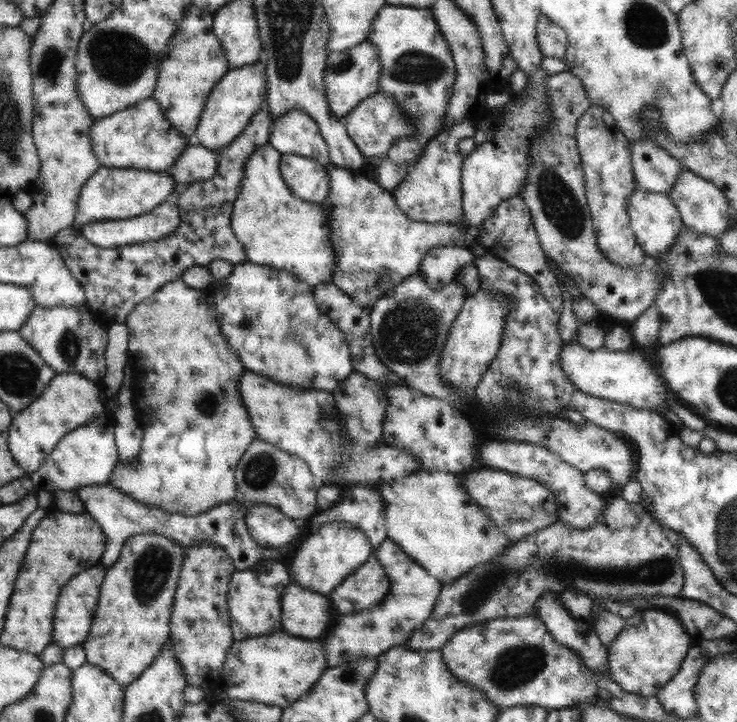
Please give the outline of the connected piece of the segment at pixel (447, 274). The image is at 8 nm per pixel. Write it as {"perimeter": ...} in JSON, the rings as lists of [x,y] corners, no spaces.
{"perimeter":[[[457,244],[450,246],[435,246],[429,250],[422,259],[420,273],[430,288],[434,290],[442,290],[444,286],[448,286],[449,282],[456,276],[459,268],[466,264],[473,263],[475,254],[466,246],[458,246]]]}

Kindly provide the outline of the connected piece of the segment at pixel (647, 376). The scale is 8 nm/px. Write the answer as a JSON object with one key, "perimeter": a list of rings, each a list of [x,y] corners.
{"perimeter":[[[564,342],[559,358],[562,370],[583,393],[594,395],[618,404],[627,404],[638,410],[655,412],[668,408],[669,386],[654,370],[654,362],[638,349],[611,351],[604,348],[590,350],[576,342]]]}

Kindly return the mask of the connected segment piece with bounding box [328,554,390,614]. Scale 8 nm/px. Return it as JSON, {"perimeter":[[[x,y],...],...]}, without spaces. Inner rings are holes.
{"perimeter":[[[372,554],[362,566],[336,586],[328,597],[338,608],[338,612],[350,614],[382,602],[389,590],[387,574],[380,561]]]}

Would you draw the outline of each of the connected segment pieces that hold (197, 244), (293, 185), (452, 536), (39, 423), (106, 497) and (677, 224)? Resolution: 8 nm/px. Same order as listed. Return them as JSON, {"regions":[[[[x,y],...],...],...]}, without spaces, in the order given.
{"regions":[[[[265,100],[246,128],[229,145],[217,152],[216,175],[209,180],[186,186],[186,190],[180,194],[177,205],[182,222],[178,230],[163,239],[103,247],[86,240],[81,231],[73,227],[60,230],[51,238],[50,243],[61,254],[72,276],[82,284],[87,305],[101,322],[107,326],[125,323],[134,306],[150,298],[167,282],[178,279],[186,268],[194,265],[208,266],[217,259],[228,260],[234,265],[248,261],[242,243],[232,231],[231,215],[234,201],[242,187],[246,162],[257,148],[267,144],[273,123],[274,118]]],[[[281,154],[279,168],[281,178],[294,197],[321,205],[328,199],[328,174],[318,162],[296,154]]],[[[420,468],[406,477],[382,478],[376,483],[387,508],[387,536],[442,585],[454,582],[483,562],[489,563],[512,545],[469,497],[461,475]]],[[[56,373],[42,394],[26,408],[15,412],[10,423],[9,449],[14,460],[34,479],[34,472],[46,460],[57,442],[76,428],[88,425],[106,409],[107,398],[100,383],[78,373]]],[[[114,485],[83,486],[77,488],[76,494],[83,500],[85,512],[98,522],[106,535],[106,550],[101,556],[100,562],[110,568],[119,558],[120,551],[127,538],[135,534],[161,534],[171,541],[177,542],[184,550],[194,545],[202,545],[206,539],[214,541],[214,545],[220,545],[233,560],[235,570],[247,570],[262,559],[279,559],[278,548],[266,548],[258,544],[249,533],[244,517],[249,506],[248,502],[240,503],[236,499],[223,502],[209,508],[209,511],[196,516],[184,516],[162,510],[154,505],[144,504],[142,501],[129,497],[126,493],[115,489]]],[[[636,188],[627,201],[626,214],[630,220],[631,230],[649,261],[659,258],[663,252],[668,252],[676,244],[683,221],[677,206],[674,206],[668,196]]]]}

